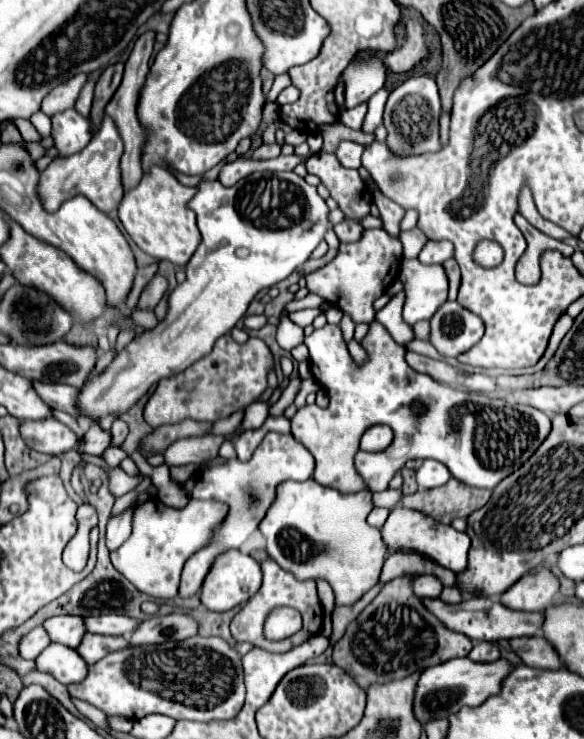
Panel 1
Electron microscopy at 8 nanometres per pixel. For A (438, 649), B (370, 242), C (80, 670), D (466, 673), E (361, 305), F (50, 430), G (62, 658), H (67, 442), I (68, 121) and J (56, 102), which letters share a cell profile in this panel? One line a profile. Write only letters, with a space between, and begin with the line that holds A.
A
B E
C G
D
F H
I
J

